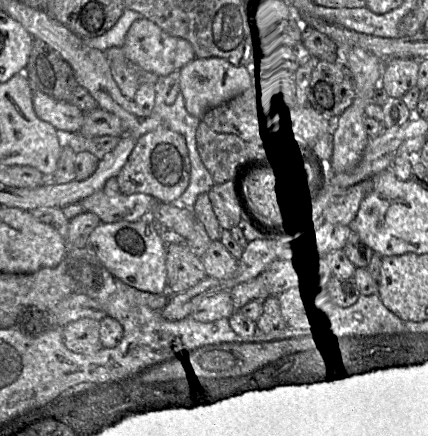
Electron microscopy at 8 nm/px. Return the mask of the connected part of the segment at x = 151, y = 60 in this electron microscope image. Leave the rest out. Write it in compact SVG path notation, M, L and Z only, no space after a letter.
M141 18L130 26L122 46L125 56L139 69L154 73L159 77L181 70L196 58L191 43L183 38L167 34L157 24Z

